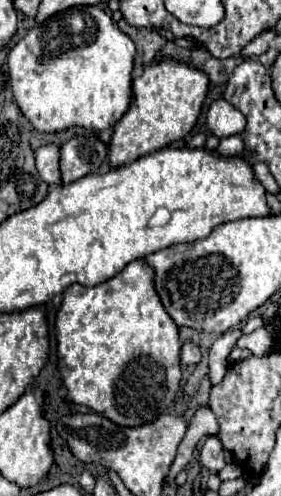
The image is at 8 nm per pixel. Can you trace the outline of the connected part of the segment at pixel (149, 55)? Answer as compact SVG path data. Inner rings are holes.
M119 20L119 28L125 34L129 34L129 38L135 42L135 46L137 46L137 64L151 62L157 56L157 52L165 46L165 38L161 34L157 34L155 30L135 28L135 26L127 24L125 20Z

